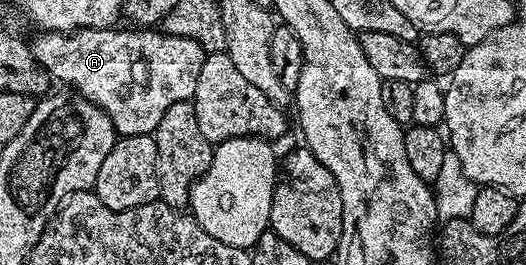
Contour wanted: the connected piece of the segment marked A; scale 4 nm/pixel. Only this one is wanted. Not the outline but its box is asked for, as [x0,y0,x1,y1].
[31,27,206,136]

